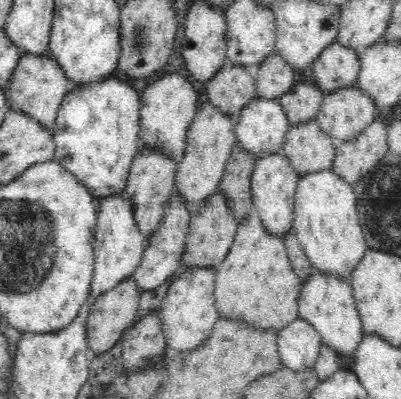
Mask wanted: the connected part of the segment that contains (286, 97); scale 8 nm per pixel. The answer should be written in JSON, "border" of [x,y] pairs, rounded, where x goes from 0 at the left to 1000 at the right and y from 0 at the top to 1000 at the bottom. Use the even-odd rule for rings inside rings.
{"border":[[[753,203],[736,206],[721,228],[706,231],[693,246],[728,316],[786,298],[813,236],[781,203]]]}

